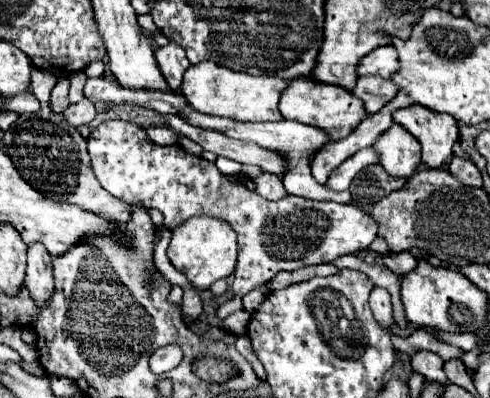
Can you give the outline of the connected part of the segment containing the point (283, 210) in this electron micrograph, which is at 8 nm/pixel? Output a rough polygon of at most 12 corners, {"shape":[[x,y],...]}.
{"shape":[[125,120],[87,138],[109,194],[173,230],[225,220],[233,292],[365,250],[353,204],[255,194]]}

